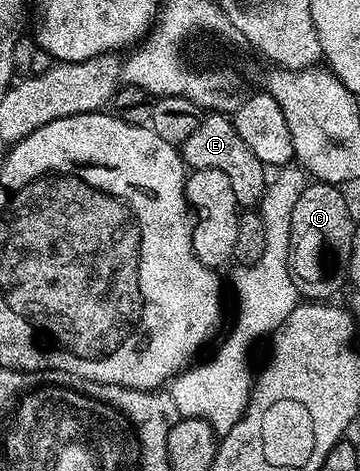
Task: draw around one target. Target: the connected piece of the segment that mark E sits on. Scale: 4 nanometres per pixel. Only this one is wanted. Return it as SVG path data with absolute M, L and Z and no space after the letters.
M205 114L198 129L194 129L190 137L186 137L182 145L182 158L189 168L197 171L219 169L221 173L226 173L226 177L230 177L236 202L244 209L255 208L268 186L270 175L266 170L266 164L258 161L254 153L250 153L250 145L246 145L242 137L238 137L238 129L234 129L227 114Z

